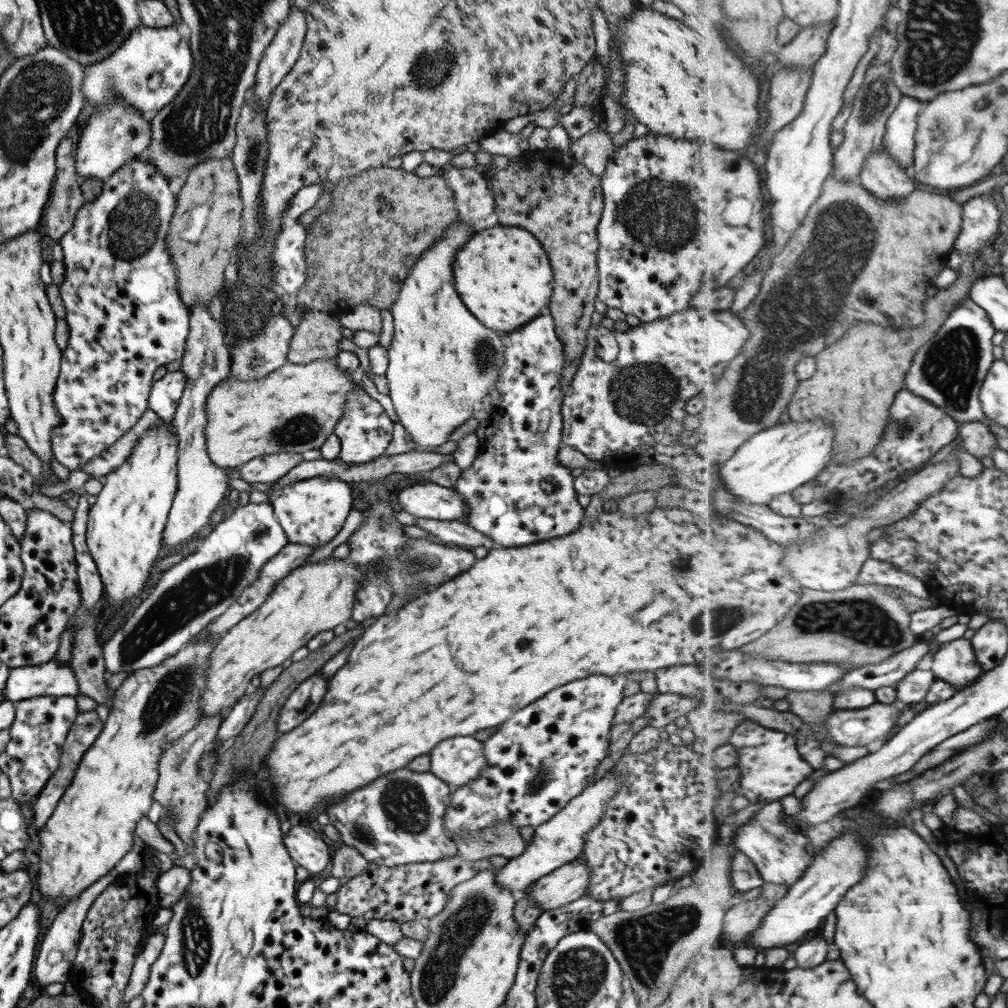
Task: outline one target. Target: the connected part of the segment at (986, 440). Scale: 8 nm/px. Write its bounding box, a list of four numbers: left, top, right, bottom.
[960,422,997,458]

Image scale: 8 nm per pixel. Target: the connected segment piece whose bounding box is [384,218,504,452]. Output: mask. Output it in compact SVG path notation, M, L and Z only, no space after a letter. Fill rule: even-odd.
M457 218L453 222L450 222L447 228L442 232L442 237L438 238L426 251L423 251L415 260L414 264L410 266L405 280L402 282L398 295L395 297L393 304L388 308L391 316L393 317L393 335L390 345L387 347L388 365L385 371L386 383L388 386L388 396L391 399L394 412L398 418L398 423L403 426L407 431L407 434L412 438L416 447L411 450L415 452L429 452L432 451L435 446L443 444L443 442L450 440L450 434L456 426L462 425L468 418L471 418L473 412L473 404L475 402L481 403L481 398L489 394L489 390L494 388L494 382L497 375L502 369L502 362L504 359L504 346L500 339L500 333L495 332L493 329L488 329L482 326L472 314L467 312L467 308L461 304L461 299L453 288L452 276L452 262L454 261L454 254L457 250L461 250L463 245L471 238L471 235L475 233L472 226L467 223L461 222L461 219Z

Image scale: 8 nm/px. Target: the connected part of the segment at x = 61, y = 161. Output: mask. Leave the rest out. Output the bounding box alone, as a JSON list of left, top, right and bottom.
[43,135,84,241]

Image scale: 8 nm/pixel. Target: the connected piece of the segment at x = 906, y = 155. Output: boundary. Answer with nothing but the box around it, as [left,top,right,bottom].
[884,96,922,168]

